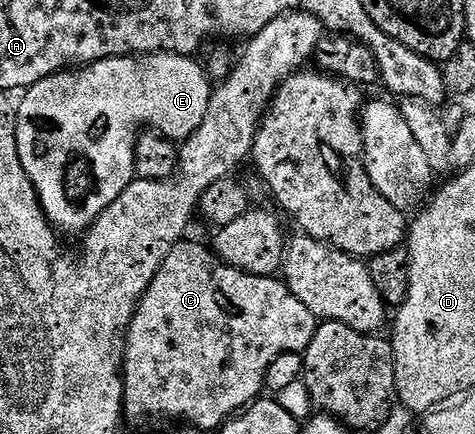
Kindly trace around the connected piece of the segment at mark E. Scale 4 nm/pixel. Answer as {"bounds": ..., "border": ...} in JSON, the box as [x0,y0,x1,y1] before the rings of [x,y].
{"bounds":[16,53,214,232],"border":[[[149,53],[147,55],[117,55],[114,59],[100,59],[96,63],[87,64],[79,69],[61,71],[59,75],[51,75],[23,92],[24,100],[16,107],[16,140],[18,153],[22,157],[22,165],[30,177],[36,192],[40,197],[40,204],[48,215],[50,223],[61,232],[80,231],[87,232],[95,223],[96,218],[105,211],[110,204],[118,201],[118,197],[127,189],[132,180],[137,178],[136,173],[136,141],[142,131],[151,129],[158,131],[167,139],[183,141],[196,132],[198,125],[206,117],[206,109],[212,100],[214,90],[213,80],[209,72],[195,63],[192,55],[177,55],[175,53]]]}

